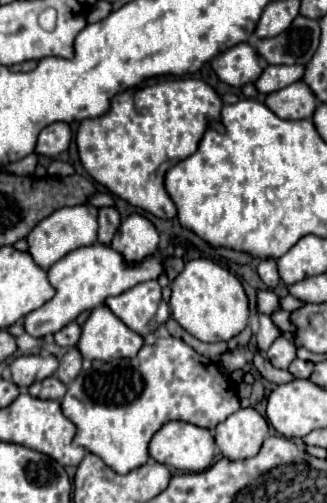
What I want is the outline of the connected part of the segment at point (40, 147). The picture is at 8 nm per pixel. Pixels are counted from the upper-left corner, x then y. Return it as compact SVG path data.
M66 122L50 124L48 128L44 128L44 132L40 132L34 152L42 156L58 156L68 148L70 138L72 138L72 132Z

